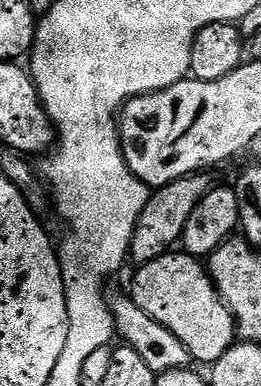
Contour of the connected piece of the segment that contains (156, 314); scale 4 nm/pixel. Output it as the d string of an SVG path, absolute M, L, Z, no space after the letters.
M169 251L135 271L130 290L132 301L142 307L154 323L162 323L170 335L175 335L193 362L201 361L204 367L211 367L226 355L230 346L237 344L236 320L220 298L207 268L197 258L183 251Z

